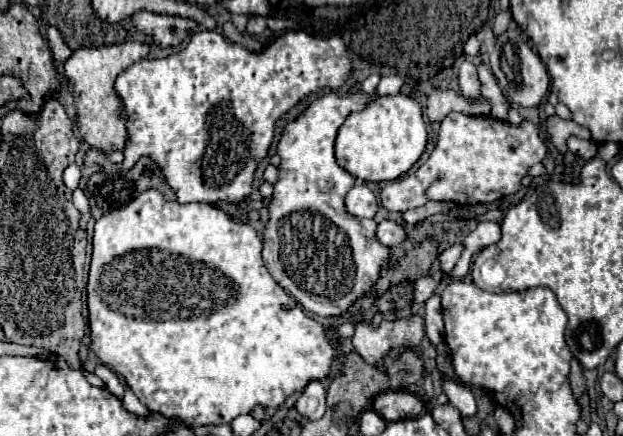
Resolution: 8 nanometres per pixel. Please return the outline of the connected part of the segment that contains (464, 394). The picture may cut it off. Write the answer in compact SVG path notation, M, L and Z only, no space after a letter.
M444 380L442 382L442 390L446 392L446 396L450 398L450 404L454 404L462 416L474 416L476 414L476 402L474 402L474 394L466 388L466 386L458 386L452 380Z

